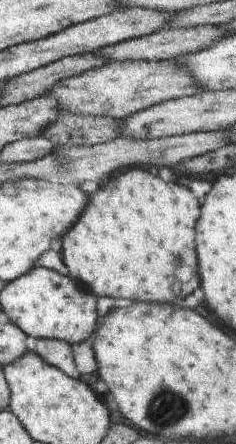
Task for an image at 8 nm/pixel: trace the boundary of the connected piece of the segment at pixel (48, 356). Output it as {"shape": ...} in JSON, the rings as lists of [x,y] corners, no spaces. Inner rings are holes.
{"shape":[[[33,339],[31,340],[31,351],[40,355],[46,363],[66,373],[72,379],[78,380],[81,376],[76,369],[74,354],[71,345],[58,339]]]}

